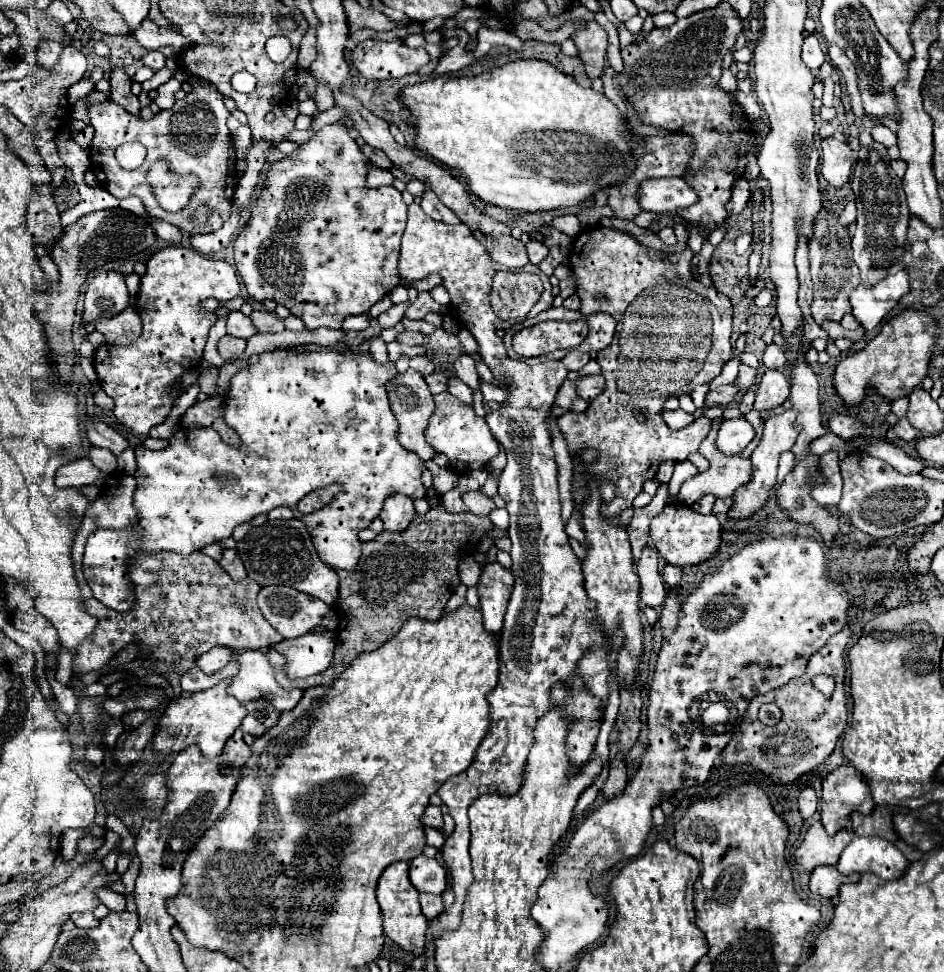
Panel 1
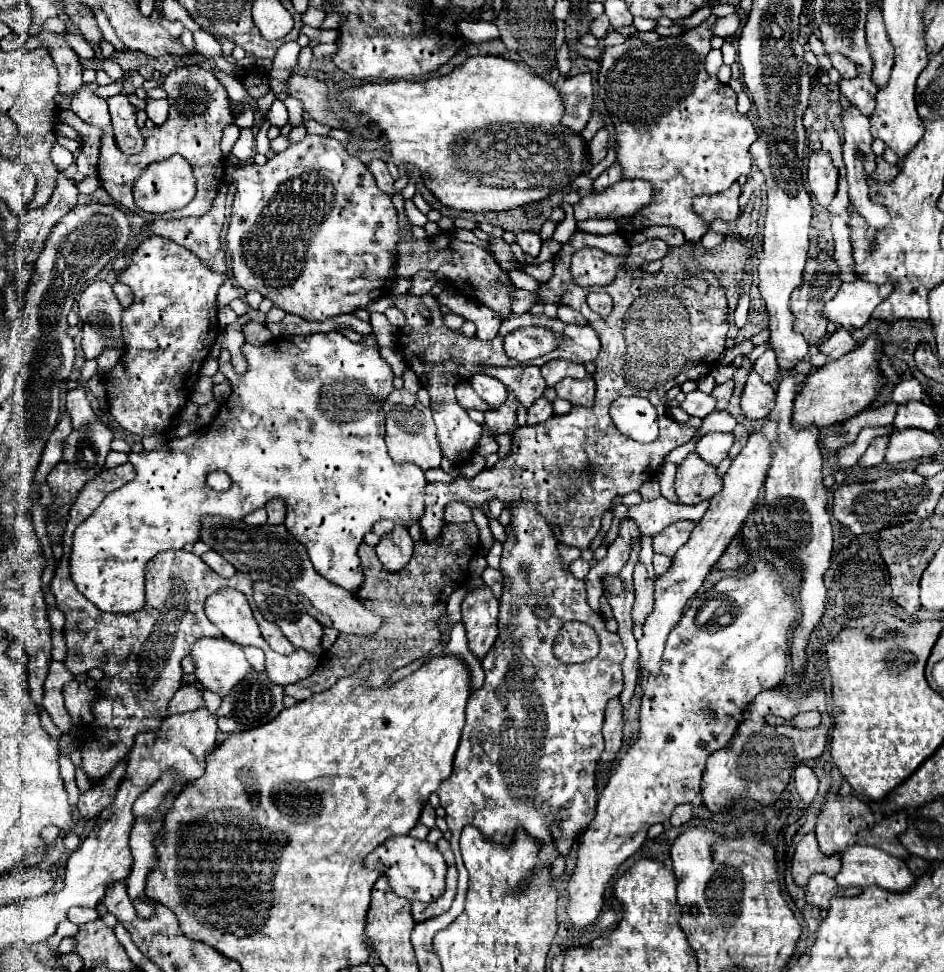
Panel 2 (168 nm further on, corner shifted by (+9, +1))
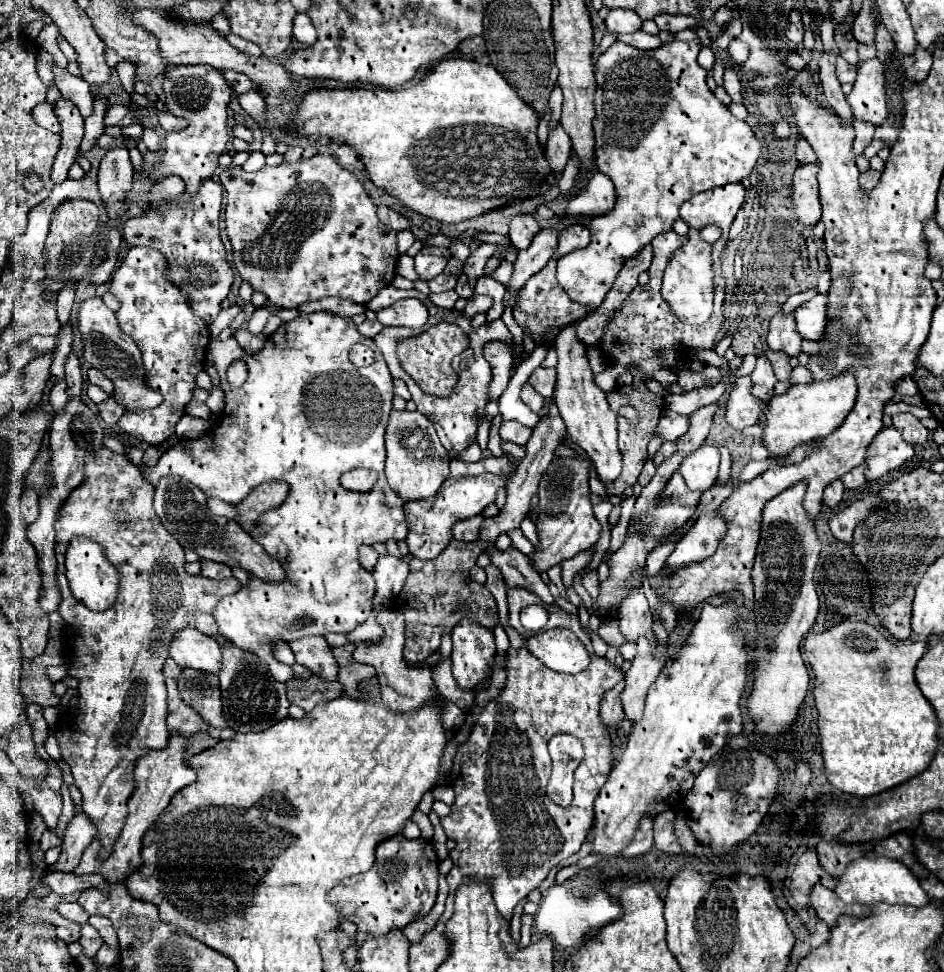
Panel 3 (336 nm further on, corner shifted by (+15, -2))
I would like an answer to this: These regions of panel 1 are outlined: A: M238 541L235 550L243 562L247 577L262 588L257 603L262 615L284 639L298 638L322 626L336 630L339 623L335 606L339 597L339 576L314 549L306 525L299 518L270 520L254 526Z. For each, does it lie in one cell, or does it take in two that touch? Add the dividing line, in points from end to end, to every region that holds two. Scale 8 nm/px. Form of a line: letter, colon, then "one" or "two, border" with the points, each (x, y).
A: two, border (262, 587), (273, 584), (288, 585), (299, 591), (314, 595), (334, 609)

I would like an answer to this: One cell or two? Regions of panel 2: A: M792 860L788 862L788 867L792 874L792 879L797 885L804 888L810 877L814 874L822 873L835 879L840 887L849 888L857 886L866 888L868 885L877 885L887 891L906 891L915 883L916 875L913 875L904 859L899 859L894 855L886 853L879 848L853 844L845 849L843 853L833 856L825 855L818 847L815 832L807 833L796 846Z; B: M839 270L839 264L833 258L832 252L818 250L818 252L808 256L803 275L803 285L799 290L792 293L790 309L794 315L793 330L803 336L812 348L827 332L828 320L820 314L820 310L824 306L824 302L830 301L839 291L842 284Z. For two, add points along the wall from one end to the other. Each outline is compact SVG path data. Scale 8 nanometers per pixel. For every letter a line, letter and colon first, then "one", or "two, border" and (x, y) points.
A: two, border (840, 854), (840, 866), (834, 878)
B: one

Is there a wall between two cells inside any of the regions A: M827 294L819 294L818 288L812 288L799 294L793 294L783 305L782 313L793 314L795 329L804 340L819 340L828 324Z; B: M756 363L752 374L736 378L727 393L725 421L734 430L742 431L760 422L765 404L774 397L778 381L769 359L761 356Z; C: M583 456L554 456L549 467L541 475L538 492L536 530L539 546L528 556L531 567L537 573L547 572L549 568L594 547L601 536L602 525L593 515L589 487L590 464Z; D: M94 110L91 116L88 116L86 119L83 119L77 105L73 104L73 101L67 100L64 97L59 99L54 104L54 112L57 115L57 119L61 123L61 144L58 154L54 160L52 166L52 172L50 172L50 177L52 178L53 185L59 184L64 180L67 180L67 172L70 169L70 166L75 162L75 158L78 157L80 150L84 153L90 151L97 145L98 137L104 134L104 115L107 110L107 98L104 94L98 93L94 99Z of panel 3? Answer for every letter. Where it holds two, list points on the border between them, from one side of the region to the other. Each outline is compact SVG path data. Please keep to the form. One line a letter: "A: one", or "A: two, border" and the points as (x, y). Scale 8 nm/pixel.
A: two, border (818, 293), (801, 303), (791, 312)
B: two, border (750, 376), (750, 391), (765, 403)
C: one
D: two, border (84, 119), (82, 138), (78, 144), (80, 149)

